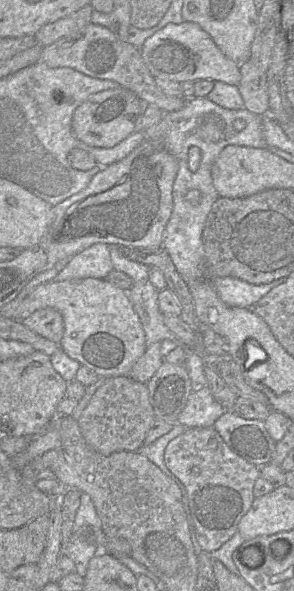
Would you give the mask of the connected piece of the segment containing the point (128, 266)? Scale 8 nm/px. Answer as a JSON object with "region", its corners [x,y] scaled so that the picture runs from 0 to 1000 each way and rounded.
{"region":[[[371,415],[384,457],[412,459],[449,474],[435,492],[449,518],[466,530],[493,562],[500,585],[554,575],[602,575],[558,548],[554,531],[537,519],[537,491],[507,472],[507,452],[432,438],[408,416]]]}

